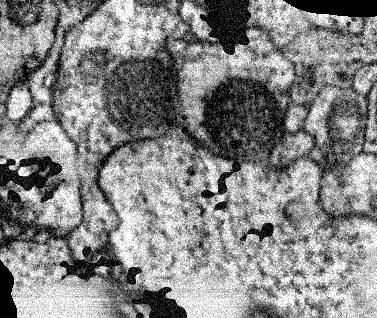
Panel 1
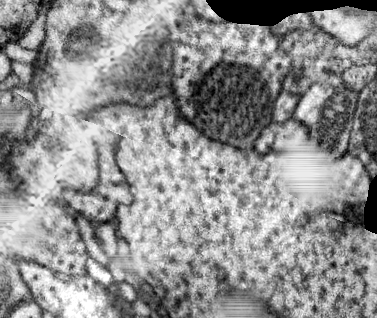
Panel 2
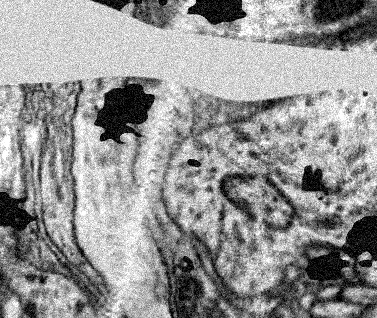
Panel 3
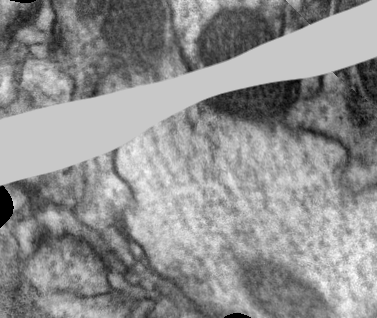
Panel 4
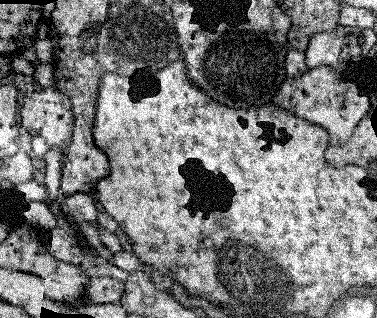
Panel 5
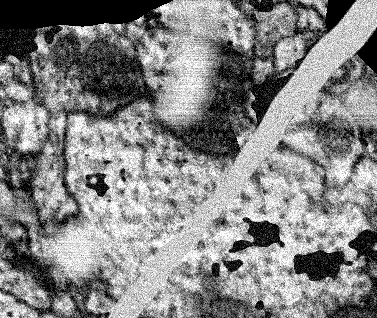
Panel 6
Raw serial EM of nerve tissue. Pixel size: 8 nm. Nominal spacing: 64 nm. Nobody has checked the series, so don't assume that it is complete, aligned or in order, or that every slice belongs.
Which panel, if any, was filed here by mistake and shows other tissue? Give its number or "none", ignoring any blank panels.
3

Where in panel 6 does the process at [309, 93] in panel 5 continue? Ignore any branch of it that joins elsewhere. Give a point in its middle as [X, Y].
[313, 122]

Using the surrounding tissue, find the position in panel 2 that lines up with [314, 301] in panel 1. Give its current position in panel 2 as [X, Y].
[315, 308]

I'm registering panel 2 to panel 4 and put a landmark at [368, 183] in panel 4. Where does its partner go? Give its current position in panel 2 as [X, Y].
[322, 205]

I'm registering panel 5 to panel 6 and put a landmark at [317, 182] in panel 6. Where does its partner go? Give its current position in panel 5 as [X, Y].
[322, 145]

